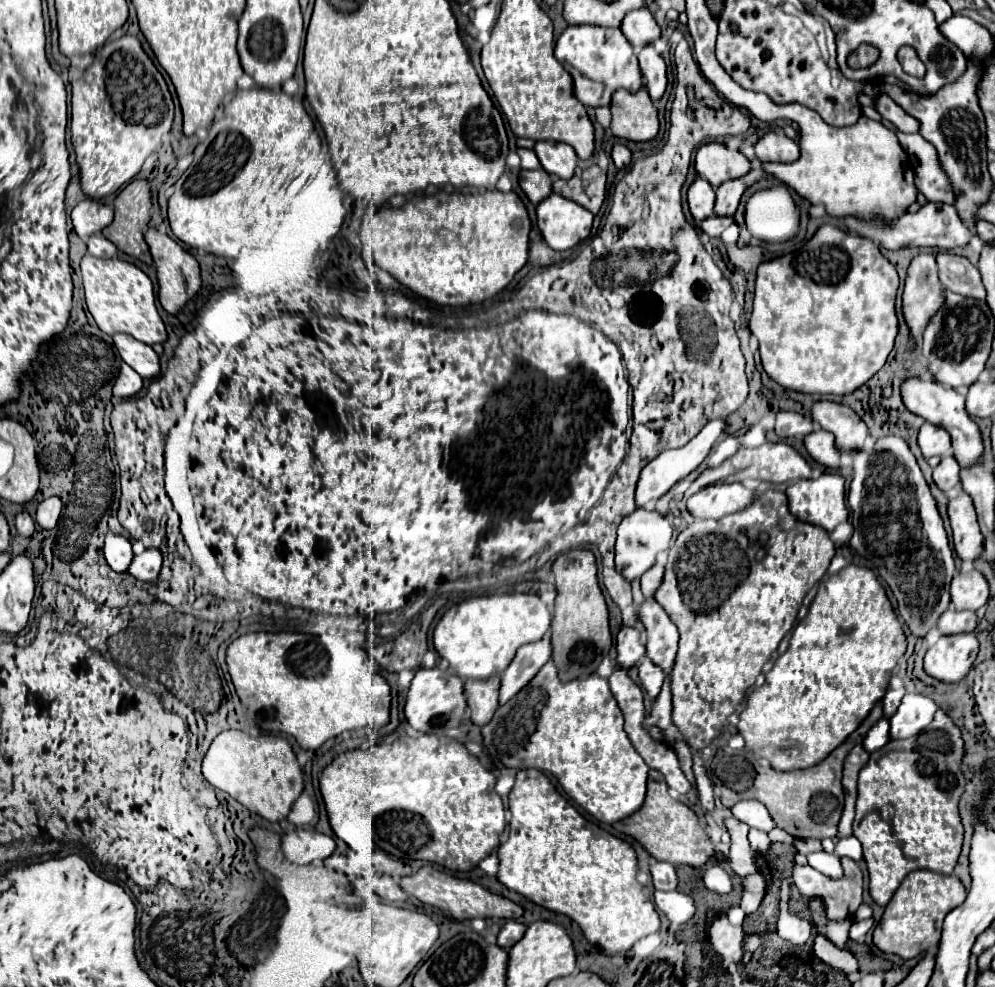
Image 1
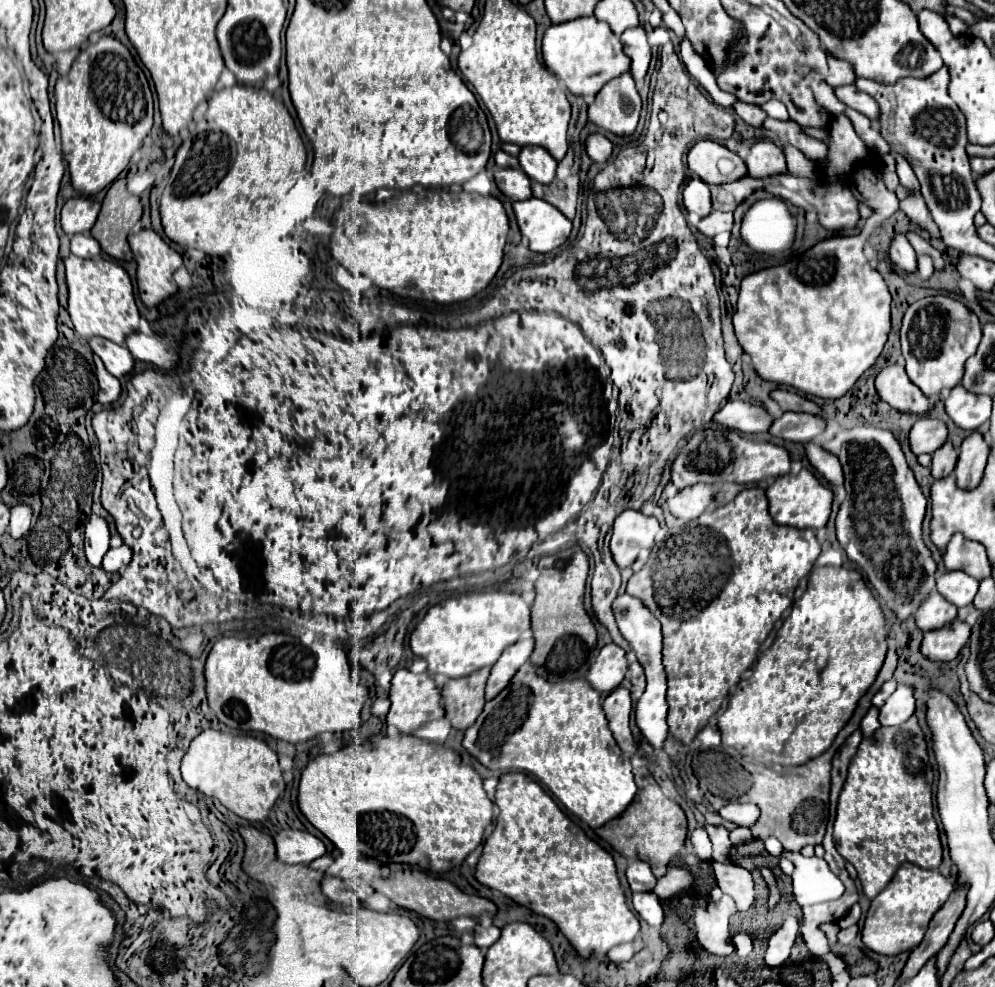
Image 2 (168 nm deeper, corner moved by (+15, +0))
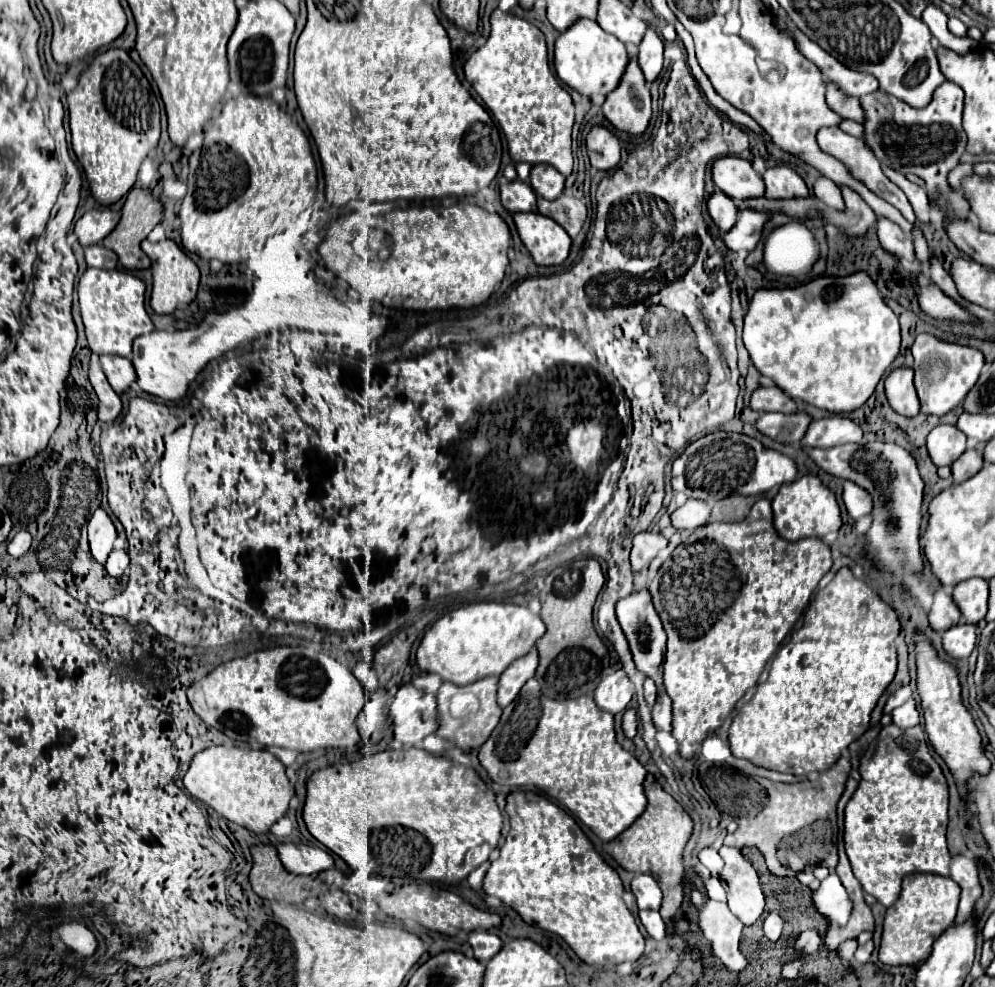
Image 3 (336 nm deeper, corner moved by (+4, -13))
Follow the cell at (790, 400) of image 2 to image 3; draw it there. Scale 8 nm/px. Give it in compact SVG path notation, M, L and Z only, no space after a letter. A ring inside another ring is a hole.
M759 387L751 395L751 409L755 411L779 411L779 413L799 413L797 403L779 391L777 387Z

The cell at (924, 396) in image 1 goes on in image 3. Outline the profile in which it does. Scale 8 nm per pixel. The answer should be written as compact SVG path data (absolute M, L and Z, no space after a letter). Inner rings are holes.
M909 367L895 369L885 379L885 395L887 395L891 409L895 409L899 415L915 417L921 413L919 397L913 387L913 369Z

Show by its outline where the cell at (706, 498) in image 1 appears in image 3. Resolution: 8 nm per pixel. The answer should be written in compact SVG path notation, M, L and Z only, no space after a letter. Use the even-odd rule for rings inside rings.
M689 499L671 517L677 529L697 529L709 521L709 515L711 515L711 507L707 503L699 499Z

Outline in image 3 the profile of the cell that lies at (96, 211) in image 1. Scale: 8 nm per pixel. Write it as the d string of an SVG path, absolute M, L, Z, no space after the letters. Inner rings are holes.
M93 209L87 211L77 223L75 223L75 235L83 247L101 243L117 225L119 213L111 209Z

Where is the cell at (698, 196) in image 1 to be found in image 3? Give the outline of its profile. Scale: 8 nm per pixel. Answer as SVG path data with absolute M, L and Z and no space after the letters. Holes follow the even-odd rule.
M715 189L715 193L709 197L707 213L713 219L713 223L719 227L719 233L727 233L737 221L737 205L719 189Z

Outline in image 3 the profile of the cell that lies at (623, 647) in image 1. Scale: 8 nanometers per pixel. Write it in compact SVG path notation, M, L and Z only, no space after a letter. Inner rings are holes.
M617 669L609 677L605 677L595 689L595 703L603 711L609 711L613 715L621 713L629 705L631 697L633 697L633 685L627 673L623 673L623 669Z

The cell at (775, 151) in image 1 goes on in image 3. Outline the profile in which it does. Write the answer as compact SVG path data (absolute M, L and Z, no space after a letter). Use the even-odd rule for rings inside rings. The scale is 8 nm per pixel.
M787 165L769 167L763 173L765 181L765 197L767 199L781 199L781 197L807 197L805 181Z

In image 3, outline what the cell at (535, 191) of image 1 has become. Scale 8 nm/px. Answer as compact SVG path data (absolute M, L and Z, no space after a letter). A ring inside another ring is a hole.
M515 179L501 185L501 203L511 213L537 211L537 195L527 181Z

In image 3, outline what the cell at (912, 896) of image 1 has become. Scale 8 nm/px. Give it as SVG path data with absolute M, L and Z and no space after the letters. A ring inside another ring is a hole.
M931 873L907 875L903 879L899 899L885 913L879 961L885 965L913 965L925 961L931 955L931 947L939 935L953 925L959 905L959 891L959 885L955 885L951 877Z

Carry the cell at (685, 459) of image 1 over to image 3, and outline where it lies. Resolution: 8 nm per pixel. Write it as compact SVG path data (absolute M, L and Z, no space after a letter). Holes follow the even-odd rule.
M765 413L763 417L759 417L755 421L755 429L769 437L775 439L779 443L797 443L801 441L807 425L809 425L809 417L805 413L795 413L795 415L785 415L785 413Z

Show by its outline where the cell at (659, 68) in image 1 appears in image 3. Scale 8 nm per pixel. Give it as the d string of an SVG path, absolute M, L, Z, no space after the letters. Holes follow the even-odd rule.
M652 26L647 28L643 41L639 43L639 67L647 79L647 83L653 83L657 75L661 73L664 61L664 41Z

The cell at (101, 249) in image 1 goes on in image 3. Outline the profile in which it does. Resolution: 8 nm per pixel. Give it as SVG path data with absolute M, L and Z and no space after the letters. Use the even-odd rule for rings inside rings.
M99 245L85 247L85 261L87 267L99 267L99 269L115 269L117 267L117 255L109 249Z

